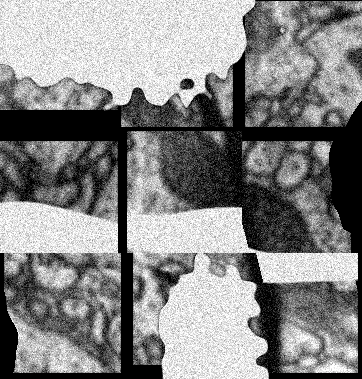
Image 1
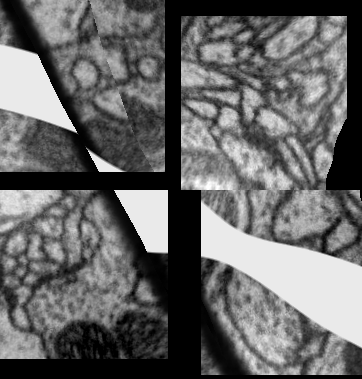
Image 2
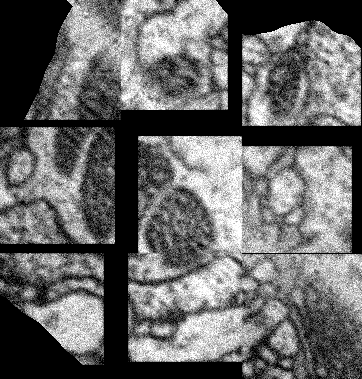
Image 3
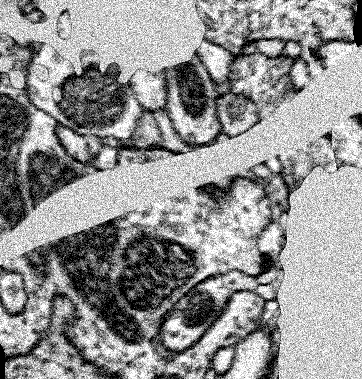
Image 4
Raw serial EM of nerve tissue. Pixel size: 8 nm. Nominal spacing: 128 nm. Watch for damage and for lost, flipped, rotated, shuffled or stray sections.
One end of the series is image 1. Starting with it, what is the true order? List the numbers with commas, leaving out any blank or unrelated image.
1, 2, 3, 4

